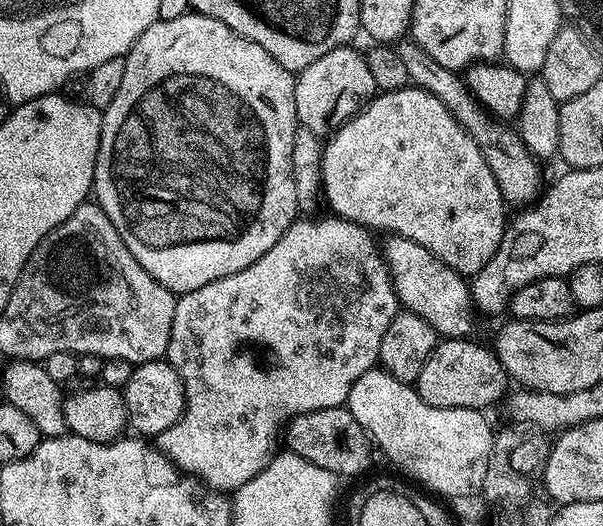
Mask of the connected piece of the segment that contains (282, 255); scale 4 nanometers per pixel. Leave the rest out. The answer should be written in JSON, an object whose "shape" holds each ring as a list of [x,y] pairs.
{"shape":[[[335,214],[327,215],[328,216],[320,216],[317,220],[303,220],[303,218],[293,220],[290,227],[282,234],[282,238],[278,238],[278,242],[274,242],[274,246],[270,246],[270,250],[266,250],[266,254],[262,254],[262,258],[258,258],[258,262],[246,266],[246,270],[238,270],[238,274],[230,274],[226,278],[218,278],[218,282],[210,282],[206,286],[198,286],[198,290],[190,290],[189,292],[183,293],[183,295],[177,299],[176,305],[174,306],[174,326],[170,326],[170,342],[168,343],[166,359],[178,374],[178,378],[184,387],[184,412],[181,414],[180,420],[174,422],[174,426],[162,430],[162,434],[154,437],[154,443],[160,451],[165,452],[166,455],[173,460],[181,472],[195,476],[197,480],[222,494],[232,494],[242,486],[246,486],[246,482],[250,482],[250,478],[257,476],[258,473],[272,461],[272,457],[277,455],[278,452],[278,441],[281,439],[282,429],[287,425],[288,421],[293,420],[295,416],[313,412],[314,410],[326,410],[327,408],[339,408],[347,405],[348,395],[354,386],[354,382],[358,382],[358,378],[362,378],[362,374],[366,374],[372,368],[377,367],[380,359],[380,351],[382,350],[382,342],[386,338],[386,330],[390,330],[390,322],[394,322],[396,313],[401,311],[402,305],[399,297],[396,296],[396,287],[392,283],[392,271],[385,259],[381,245],[379,243],[376,245],[375,242],[372,241],[373,233],[362,224],[355,224],[349,220],[341,220],[340,217]]]}

